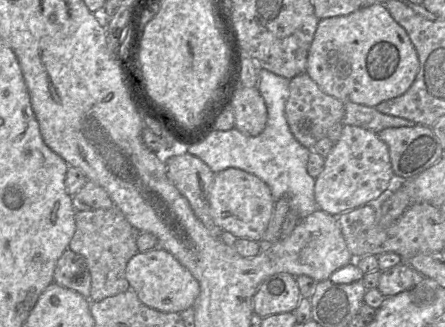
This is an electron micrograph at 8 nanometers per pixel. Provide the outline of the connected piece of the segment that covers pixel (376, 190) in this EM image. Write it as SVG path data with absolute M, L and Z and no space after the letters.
M344 125L339 140L325 158L324 167L315 179L314 196L318 209L334 217L362 207L366 204L375 204L385 199L393 185L396 183L392 170L387 145L378 135L357 126Z

